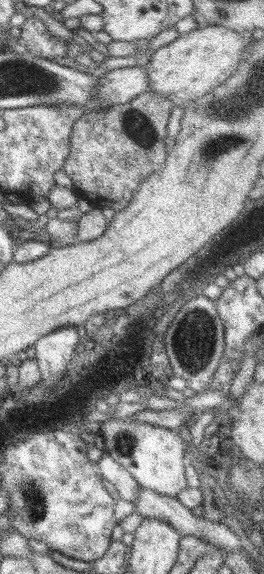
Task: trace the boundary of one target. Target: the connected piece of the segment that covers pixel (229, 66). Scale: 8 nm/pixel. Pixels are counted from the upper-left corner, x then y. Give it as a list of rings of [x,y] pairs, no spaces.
[[[204,26],[179,35],[173,42],[150,53],[148,62],[144,64],[148,89],[166,97],[172,106],[184,108],[186,103],[210,92],[234,72],[246,45],[242,36],[220,26]]]

